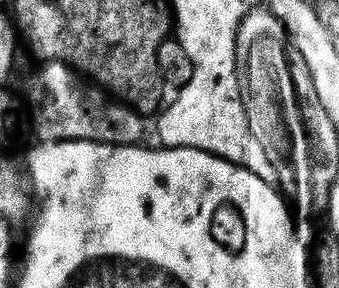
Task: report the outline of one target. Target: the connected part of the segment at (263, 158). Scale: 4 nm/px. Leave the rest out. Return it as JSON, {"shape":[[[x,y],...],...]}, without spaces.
{"shape":[[[191,56],[191,64],[193,71],[191,72],[191,80],[187,80],[187,84],[183,84],[174,94],[173,99],[169,102],[169,107],[162,112],[157,118],[157,138],[162,147],[165,148],[195,148],[202,150],[208,154],[214,154],[220,158],[226,158],[228,162],[234,162],[236,166],[241,166],[244,170],[252,170],[265,182],[273,184],[278,181],[277,169],[275,164],[271,164],[271,160],[267,160],[267,152],[263,152],[263,144],[259,144],[259,140],[255,140],[255,132],[251,132],[251,124],[247,122],[247,112],[243,108],[243,100],[241,99],[241,75],[239,73],[238,56]]]}

